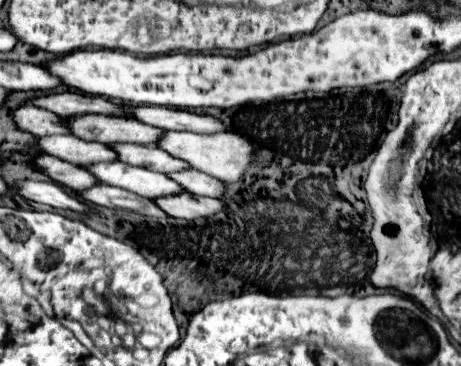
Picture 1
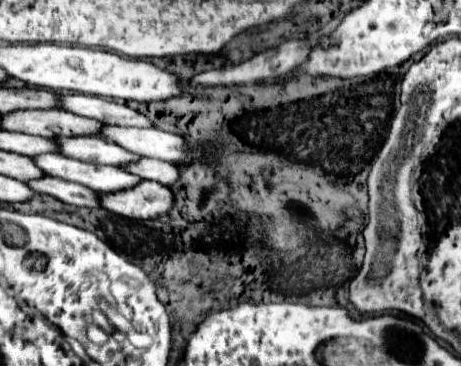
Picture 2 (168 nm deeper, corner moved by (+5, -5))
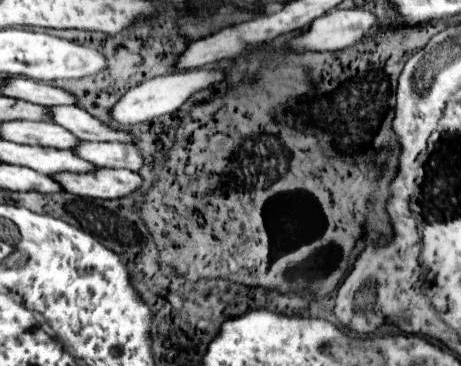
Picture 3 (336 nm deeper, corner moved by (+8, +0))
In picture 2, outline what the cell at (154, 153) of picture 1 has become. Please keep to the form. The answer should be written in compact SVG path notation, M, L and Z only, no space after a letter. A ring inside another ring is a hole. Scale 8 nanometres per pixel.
M75 136L75 138L55 138L59 142L61 154L81 160L81 162L91 162L91 164L109 164L109 166L127 166L131 162L137 162L141 156L133 154L121 146L115 146L111 140L103 140L99 136Z

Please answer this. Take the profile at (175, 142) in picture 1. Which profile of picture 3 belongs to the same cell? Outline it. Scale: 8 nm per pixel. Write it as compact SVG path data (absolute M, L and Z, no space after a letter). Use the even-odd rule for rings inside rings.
M56 105L50 107L50 121L68 129L78 139L86 141L122 141L132 143L132 137L120 129L112 129L100 123L96 117L86 113L76 105Z

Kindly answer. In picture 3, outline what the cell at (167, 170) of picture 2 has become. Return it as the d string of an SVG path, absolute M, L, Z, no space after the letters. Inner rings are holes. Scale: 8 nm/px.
M78 141L72 153L100 167L118 167L118 169L130 169L130 171L138 171L142 167L142 155L130 143Z

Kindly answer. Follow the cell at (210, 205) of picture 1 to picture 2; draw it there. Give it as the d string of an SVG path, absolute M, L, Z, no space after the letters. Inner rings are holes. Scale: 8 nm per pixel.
M143 180L135 190L123 190L119 194L103 194L103 208L133 220L155 220L167 216L173 208L175 194L171 188Z

